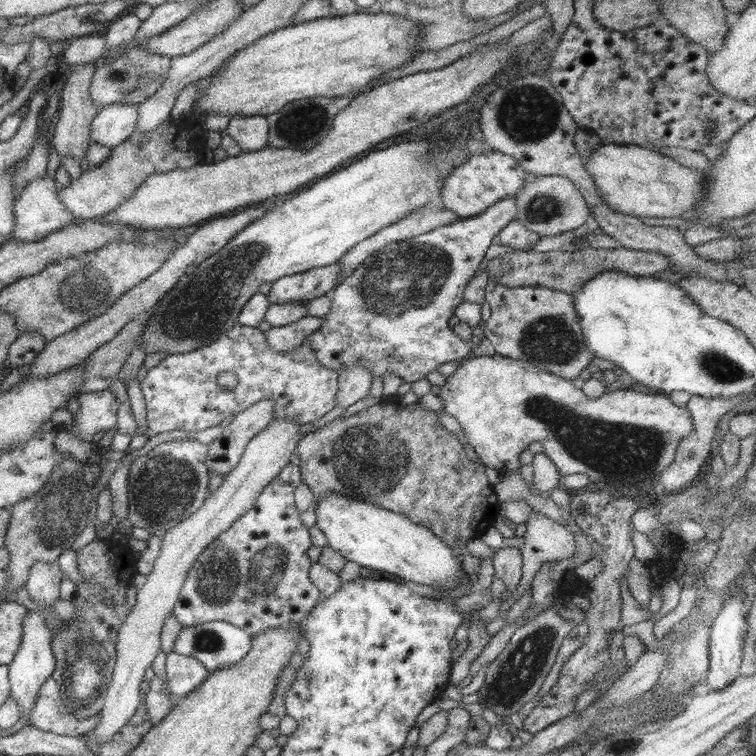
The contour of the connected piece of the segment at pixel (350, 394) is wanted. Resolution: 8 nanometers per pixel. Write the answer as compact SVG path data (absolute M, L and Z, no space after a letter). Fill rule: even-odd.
M355 364L341 370L337 377L337 386L339 387L337 387L337 395L335 395L336 406L347 408L357 400L368 396L367 392L372 378L369 370Z

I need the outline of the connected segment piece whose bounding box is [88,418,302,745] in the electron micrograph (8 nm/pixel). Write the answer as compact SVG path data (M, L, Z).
M272 420L261 432L257 432L245 445L241 459L223 476L217 490L209 493L189 517L179 521L169 531L162 532L159 553L153 561L152 570L146 575L145 583L136 593L135 604L131 606L125 620L121 623L116 640L116 661L112 679L106 689L102 710L98 712L97 725L88 734L97 745L112 740L112 737L125 727L135 715L135 710L143 702L143 672L151 666L153 658L160 648L160 632L165 618L172 612L177 602L183 580L190 565L201 554L201 550L225 532L239 516L243 516L258 498L261 490L269 484L289 463L291 453L296 450L299 424L293 420Z

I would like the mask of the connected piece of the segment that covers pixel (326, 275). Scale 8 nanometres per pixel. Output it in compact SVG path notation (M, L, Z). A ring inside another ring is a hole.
M335 263L322 267L315 267L306 272L283 276L271 284L266 295L271 304L283 302L303 302L324 296L339 284L337 278L341 265Z

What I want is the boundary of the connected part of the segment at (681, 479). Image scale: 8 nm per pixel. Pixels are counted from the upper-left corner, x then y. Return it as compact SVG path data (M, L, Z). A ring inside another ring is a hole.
M695 394L690 396L685 407L691 416L693 432L677 444L673 462L657 478L666 495L679 493L695 483L695 480L698 479L697 474L701 470L701 465L710 454L711 440L716 424L719 419L725 416L728 417L731 414L731 408L743 400L741 396L733 396L733 398L703 398L703 396L695 396Z

